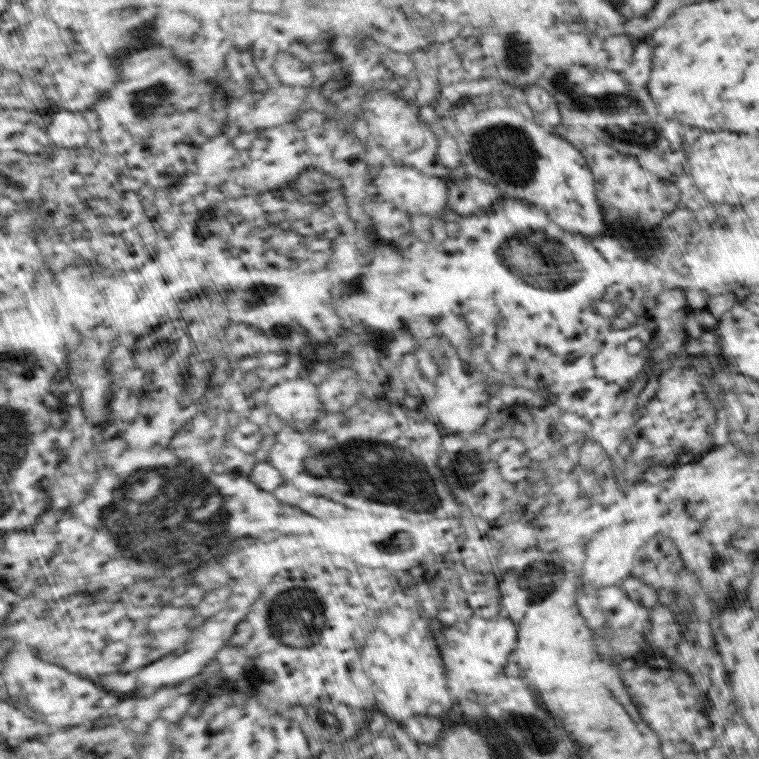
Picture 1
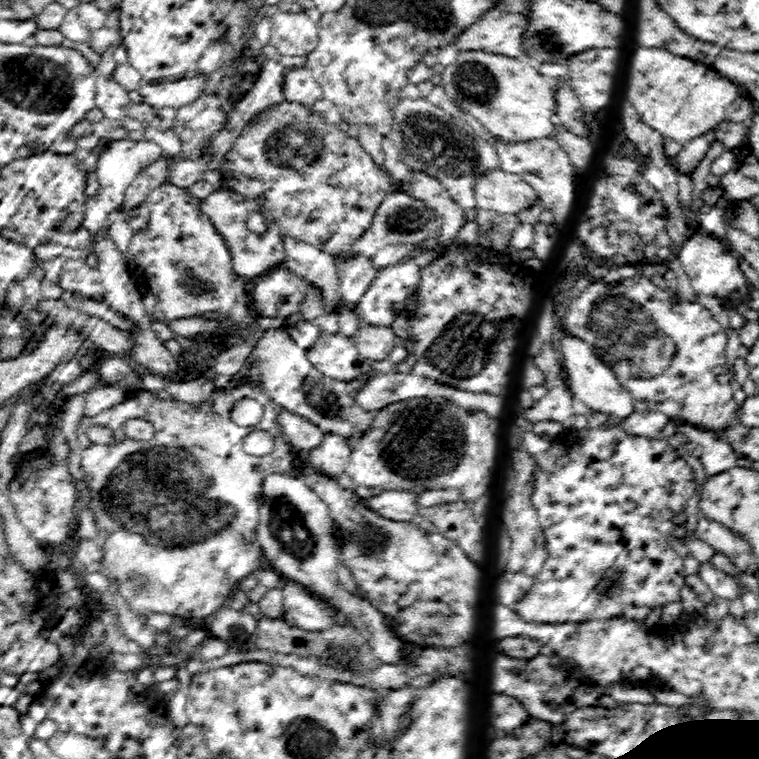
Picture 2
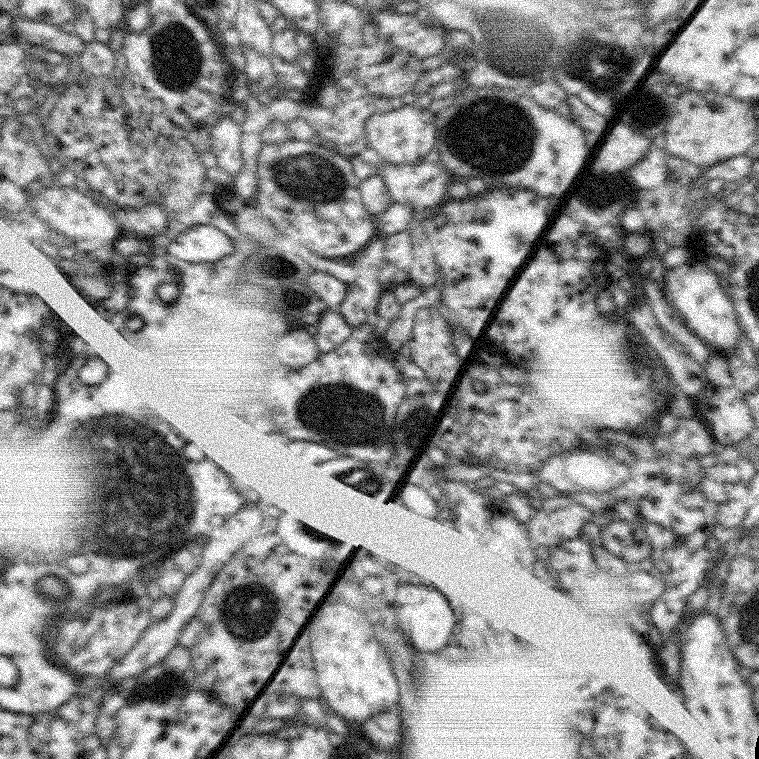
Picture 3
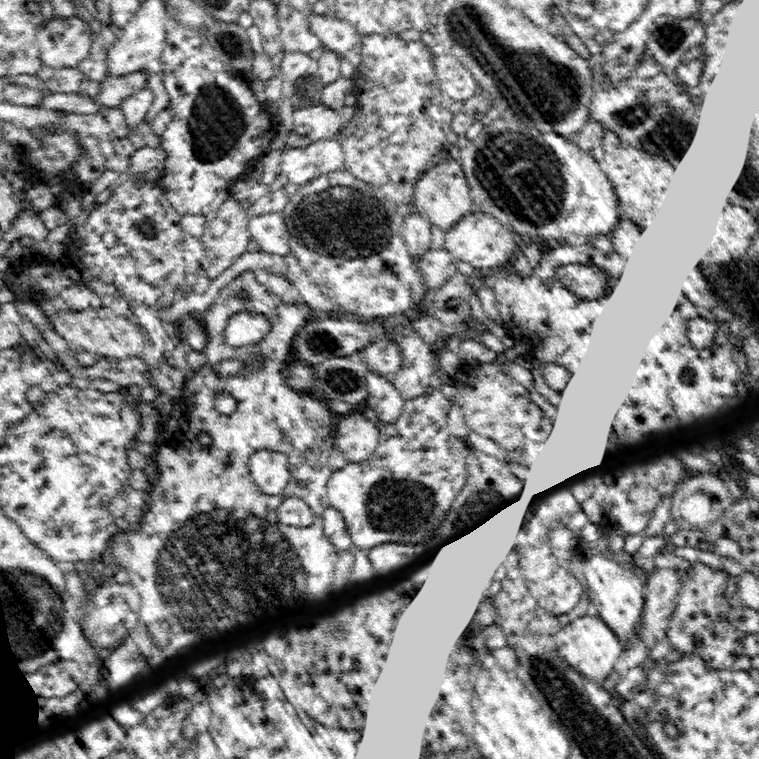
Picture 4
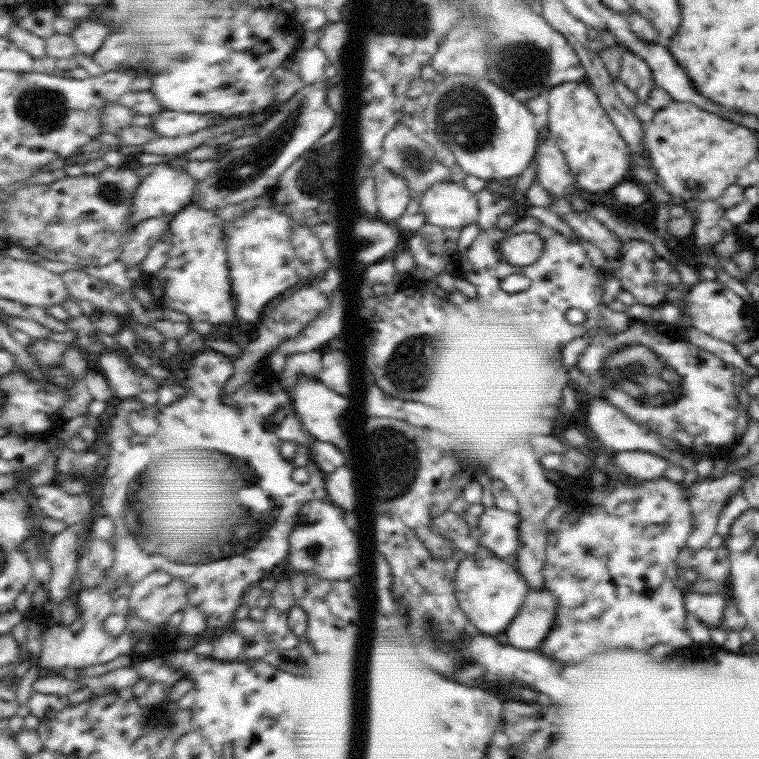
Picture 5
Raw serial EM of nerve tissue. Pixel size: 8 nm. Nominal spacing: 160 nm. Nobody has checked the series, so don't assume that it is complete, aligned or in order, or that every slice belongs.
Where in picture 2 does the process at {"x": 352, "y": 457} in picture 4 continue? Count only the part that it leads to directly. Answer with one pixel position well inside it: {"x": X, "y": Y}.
{"x": 335, "y": 355}

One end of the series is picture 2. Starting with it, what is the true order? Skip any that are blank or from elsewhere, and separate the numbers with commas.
2, 5, 4, 3, 1

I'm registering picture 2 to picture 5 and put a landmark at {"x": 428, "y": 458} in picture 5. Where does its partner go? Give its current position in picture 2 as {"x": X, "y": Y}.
{"x": 485, "y": 439}

